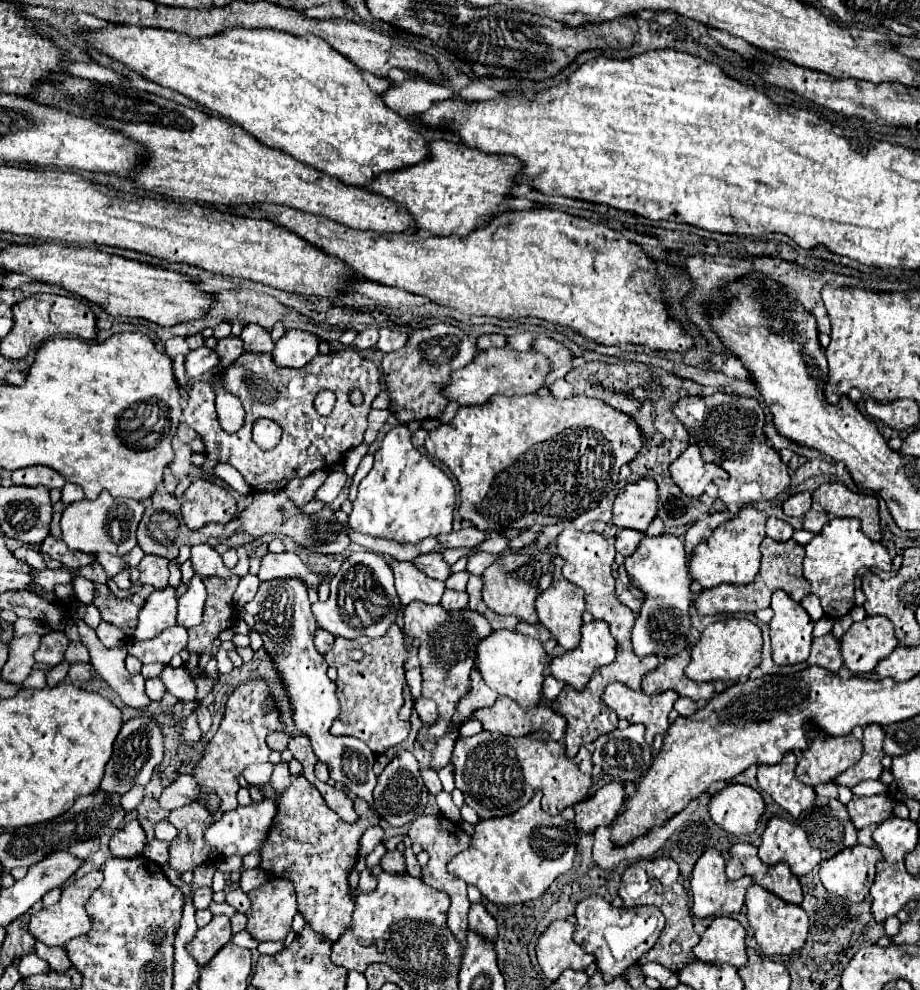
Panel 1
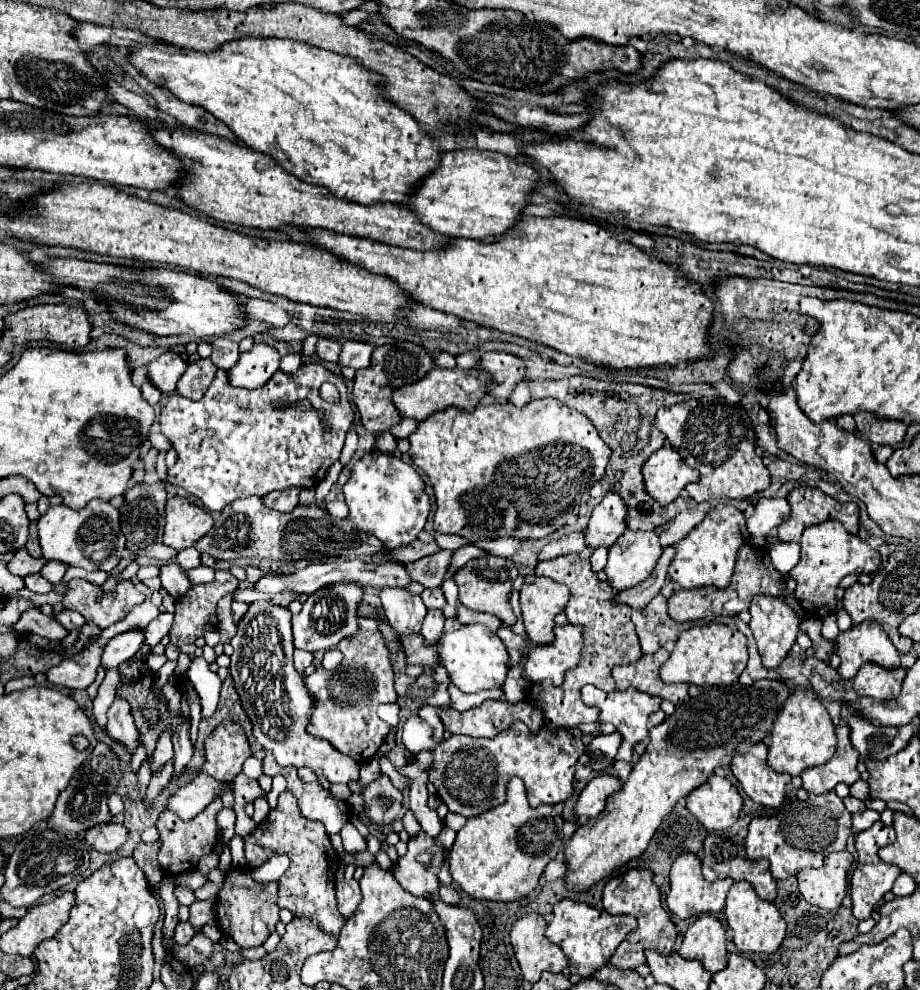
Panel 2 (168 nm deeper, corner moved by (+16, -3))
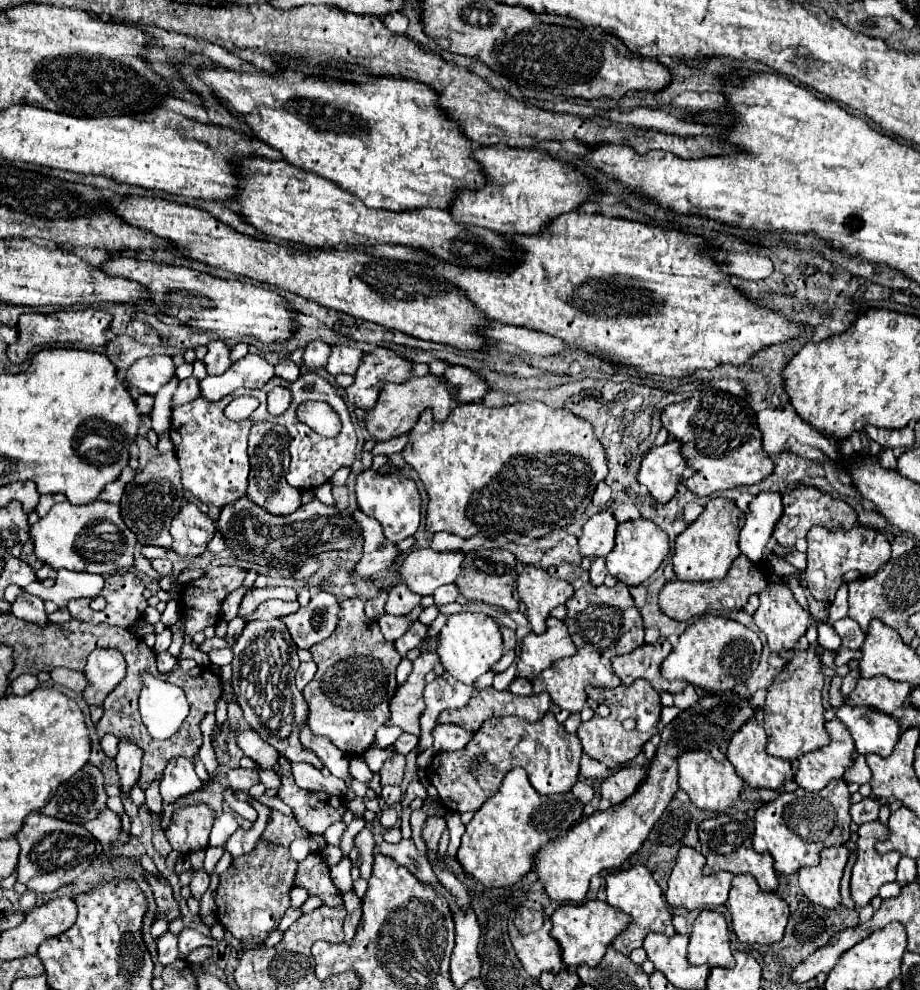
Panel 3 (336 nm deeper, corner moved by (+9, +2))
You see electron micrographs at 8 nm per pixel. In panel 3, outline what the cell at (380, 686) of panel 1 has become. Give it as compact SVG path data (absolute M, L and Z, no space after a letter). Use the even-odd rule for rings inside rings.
M347 598L341 602L339 610L339 628L331 634L331 638L315 644L309 648L313 654L313 662L317 664L315 678L305 686L303 696L309 704L309 718L307 724L315 736L325 736L331 740L333 746L343 750L349 756L361 756L375 740L375 732L379 726L389 722L389 700L393 698L397 690L395 680L395 668L401 662L401 656L397 654L393 642L385 640L379 624L365 616L363 602L359 598Z

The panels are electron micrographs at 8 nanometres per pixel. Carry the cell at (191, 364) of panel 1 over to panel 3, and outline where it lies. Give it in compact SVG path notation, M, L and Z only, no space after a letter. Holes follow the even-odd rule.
M151 356L151 358L141 358L139 362L131 364L127 370L125 382L127 386L135 386L143 394L155 396L155 392L169 382L173 376L173 360L169 356Z

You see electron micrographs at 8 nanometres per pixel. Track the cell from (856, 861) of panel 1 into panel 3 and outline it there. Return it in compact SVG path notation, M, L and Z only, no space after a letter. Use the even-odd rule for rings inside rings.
M847 846L827 848L819 854L821 860L813 868L799 870L799 886L811 904L819 904L823 908L839 906L839 880L843 876L843 868L849 858Z

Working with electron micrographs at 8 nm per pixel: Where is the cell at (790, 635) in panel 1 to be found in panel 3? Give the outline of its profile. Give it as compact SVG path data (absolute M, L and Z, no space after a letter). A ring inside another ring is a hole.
M767 584L759 594L761 604L753 614L757 628L767 636L773 652L793 650L797 640L809 626L807 610L793 598L791 590L783 584Z

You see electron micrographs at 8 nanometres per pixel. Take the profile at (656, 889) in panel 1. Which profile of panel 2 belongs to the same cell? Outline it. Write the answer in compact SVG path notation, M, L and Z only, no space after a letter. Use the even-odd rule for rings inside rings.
M630 869L624 875L610 879L604 885L604 893L602 893L602 903L604 909L612 915L634 915L638 919L638 929L632 931L616 949L616 953L612 955L610 963L620 967L620 969L636 969L638 965L646 965L646 955L644 951L654 949L660 955L670 955L674 951L674 943L678 937L678 931L670 919L670 913L662 907L662 893L660 889L654 885L654 873L648 869Z

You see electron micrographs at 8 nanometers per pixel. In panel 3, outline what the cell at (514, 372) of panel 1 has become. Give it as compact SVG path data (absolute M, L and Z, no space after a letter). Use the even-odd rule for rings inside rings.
M427 374L423 378L409 378L407 382L401 382L401 384L385 384L379 392L375 408L371 408L363 420L365 420L365 428L371 434L371 438L377 442L385 442L389 438L407 434L423 410L431 408L433 418L443 420L449 416L449 412L455 406L457 402L449 394L449 386L443 382L443 378Z

